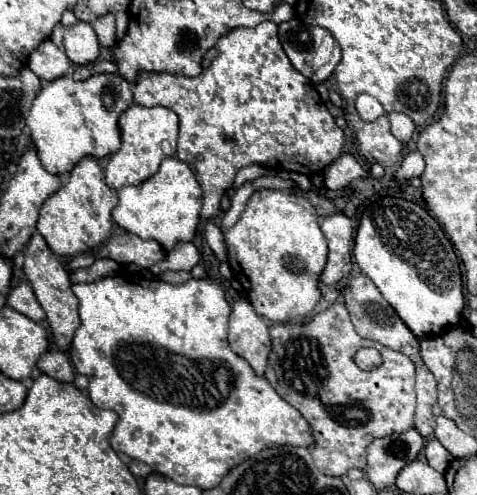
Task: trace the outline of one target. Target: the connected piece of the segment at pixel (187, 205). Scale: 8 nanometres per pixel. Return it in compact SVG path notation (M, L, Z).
M164 158L162 164L160 164L160 170L156 172L156 176L148 178L146 182L138 184L138 186L124 186L124 188L118 190L118 206L114 208L112 218L120 228L124 228L128 232L132 232L132 234L136 234L144 240L160 242L160 246L164 246L164 250L168 252L178 242L194 240L192 236L197 232L201 208L202 190L198 190L198 182L196 182L192 170L184 162L180 162L178 158Z

